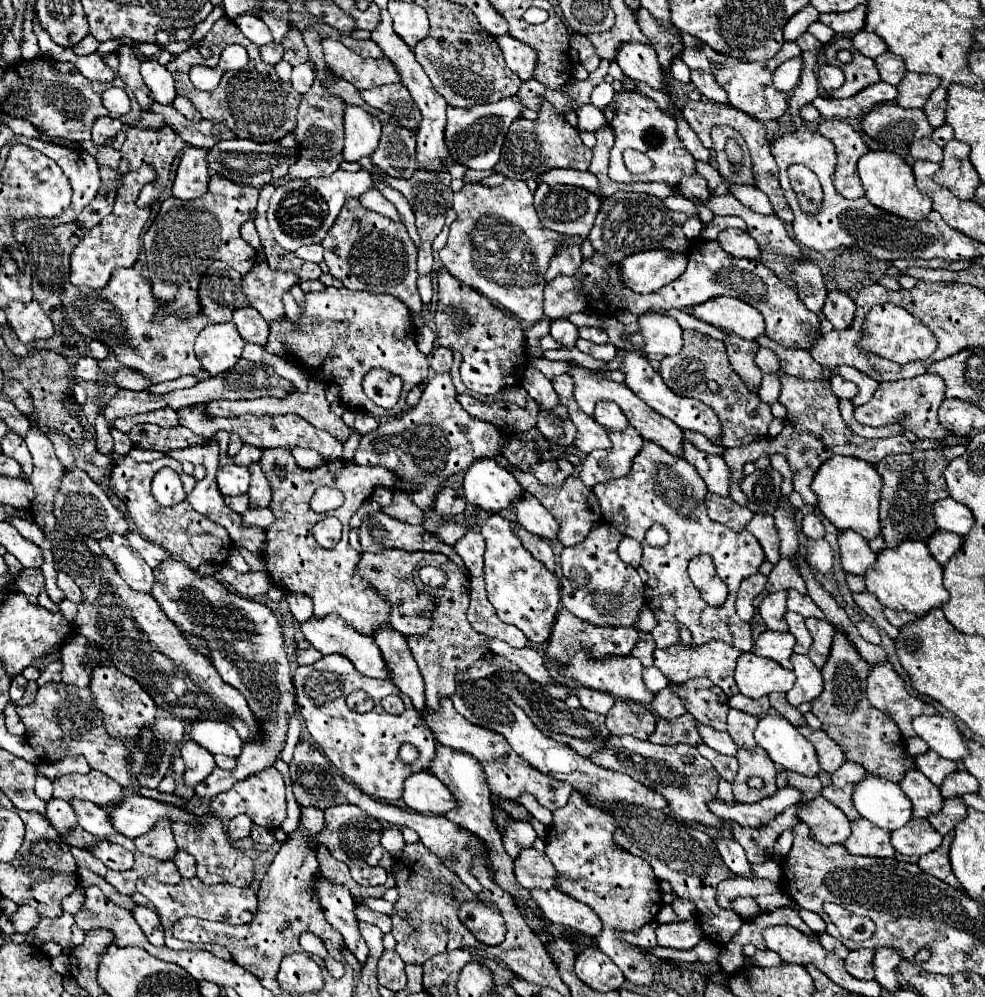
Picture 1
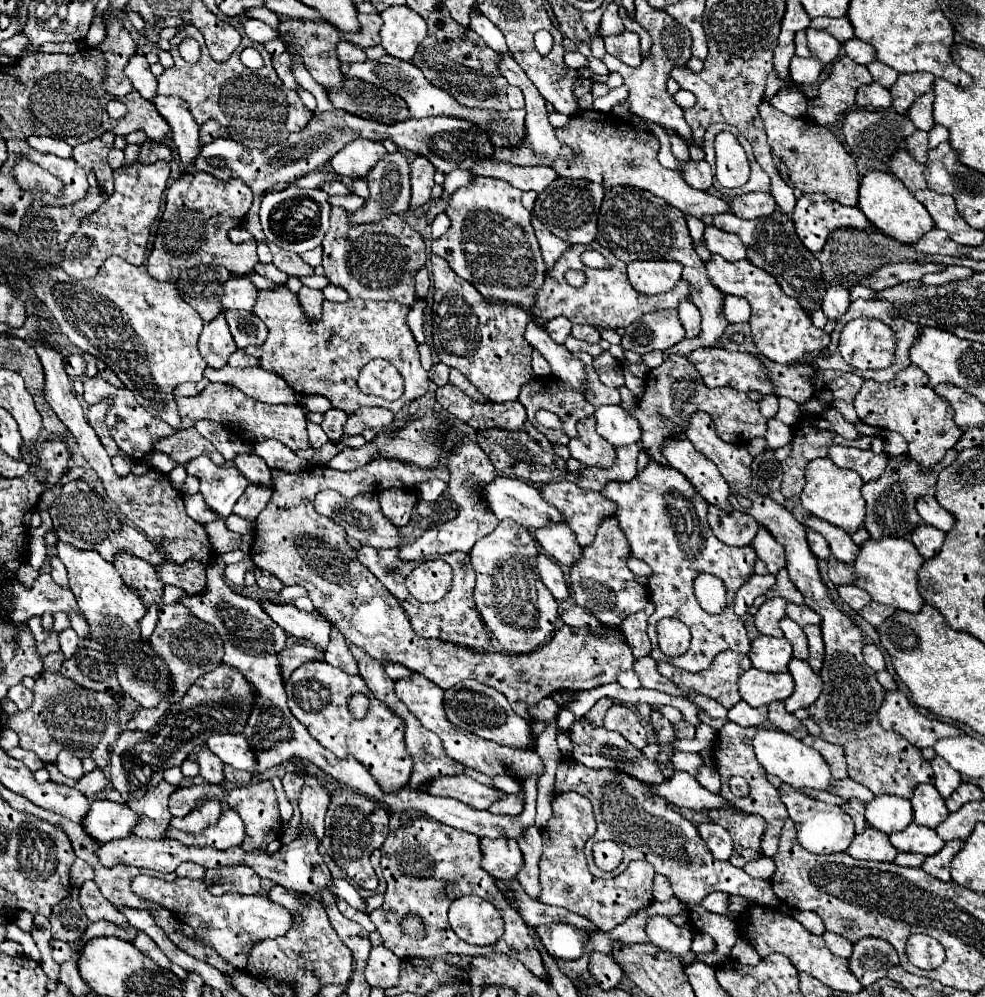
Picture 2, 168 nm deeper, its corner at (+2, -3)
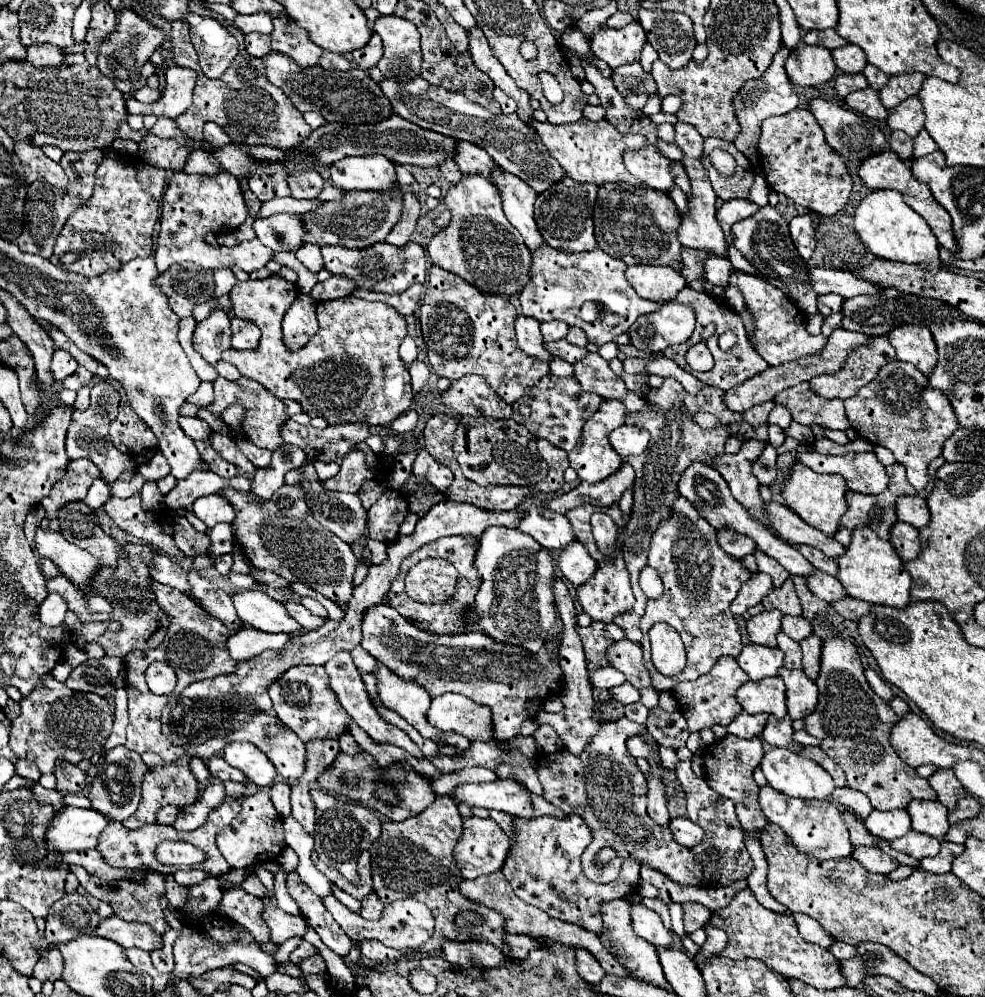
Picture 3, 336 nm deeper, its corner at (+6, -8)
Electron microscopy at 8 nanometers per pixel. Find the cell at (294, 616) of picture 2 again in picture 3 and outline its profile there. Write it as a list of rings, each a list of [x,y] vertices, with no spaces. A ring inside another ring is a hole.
[[[240,591],[232,595],[232,599],[238,617],[254,629],[288,635],[294,635],[302,629],[302,625],[290,617],[288,609],[282,603],[270,599],[262,591]]]

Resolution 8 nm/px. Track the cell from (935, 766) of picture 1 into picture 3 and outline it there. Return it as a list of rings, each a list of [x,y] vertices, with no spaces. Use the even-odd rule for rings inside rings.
[[[938,769],[936,773],[930,775],[928,781],[930,781],[932,789],[936,791],[938,801],[940,801],[944,807],[948,807],[950,811],[956,807],[956,801],[966,795],[964,787],[962,787],[962,785],[958,783],[958,779],[954,777],[954,771],[942,771],[942,769]]]

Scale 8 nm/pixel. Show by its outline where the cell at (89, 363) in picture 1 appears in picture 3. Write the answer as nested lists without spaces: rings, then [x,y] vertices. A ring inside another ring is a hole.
[[[56,349],[50,369],[52,369],[52,375],[54,375],[56,381],[64,381],[66,377],[70,377],[78,369],[78,363],[76,363],[76,359],[68,351]]]

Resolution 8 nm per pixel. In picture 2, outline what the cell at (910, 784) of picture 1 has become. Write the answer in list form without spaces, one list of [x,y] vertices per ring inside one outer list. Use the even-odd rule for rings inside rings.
[[[932,784],[916,786],[910,802],[914,810],[914,822],[928,826],[928,828],[936,828],[950,814],[944,798],[938,794],[938,790]]]

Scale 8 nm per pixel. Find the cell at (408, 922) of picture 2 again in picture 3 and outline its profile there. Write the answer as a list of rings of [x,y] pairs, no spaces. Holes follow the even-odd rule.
[[[324,897],[322,899],[326,909],[332,913],[332,917],[336,919],[336,923],[346,931],[346,935],[354,941],[364,941],[364,939],[375,939],[382,942],[387,947],[397,950],[416,949],[422,947],[432,931],[434,931],[434,917],[430,913],[430,909],[426,905],[422,905],[420,901],[412,899],[396,900],[387,905],[383,911],[382,917],[378,921],[366,921],[360,915],[352,913],[350,909],[346,909],[336,897]]]

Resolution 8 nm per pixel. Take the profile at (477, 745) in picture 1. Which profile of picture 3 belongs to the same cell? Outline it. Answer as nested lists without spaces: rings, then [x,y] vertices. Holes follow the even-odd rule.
[[[378,665],[374,673],[376,673],[376,679],[378,679],[378,691],[380,691],[380,699],[382,699],[384,707],[388,707],[388,709],[400,713],[400,715],[402,715],[402,717],[404,717],[404,719],[406,719],[416,731],[420,731],[422,737],[434,741],[436,745],[444,743],[444,745],[454,747],[454,749],[456,749],[456,755],[462,755],[462,753],[470,747],[470,741],[468,741],[466,737],[462,737],[462,735],[458,735],[458,733],[444,733],[444,731],[438,731],[436,727],[432,727],[432,725],[428,723],[428,719],[426,719],[426,711],[430,709],[432,697],[428,695],[428,691],[426,691],[422,685],[412,683],[410,679],[406,681],[406,679],[402,679],[402,677],[398,677],[396,673],[392,673],[392,671],[390,671],[388,667],[384,667],[384,665]]]

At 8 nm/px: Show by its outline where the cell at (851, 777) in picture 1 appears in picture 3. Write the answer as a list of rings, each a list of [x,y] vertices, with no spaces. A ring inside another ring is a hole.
[[[850,787],[836,789],[836,791],[832,793],[832,797],[834,797],[840,805],[850,807],[850,809],[854,809],[856,813],[860,813],[864,819],[866,819],[866,817],[870,815],[870,811],[872,811],[872,805],[870,805],[870,801],[866,799],[866,795],[862,795],[860,791],[854,791],[854,789],[850,789]]]

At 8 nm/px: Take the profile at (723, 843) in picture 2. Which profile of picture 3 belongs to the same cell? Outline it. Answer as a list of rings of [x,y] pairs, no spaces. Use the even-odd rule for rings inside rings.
[[[676,817],[670,821],[670,829],[672,829],[672,835],[678,843],[686,845],[686,847],[698,847],[704,837],[706,837],[706,831],[702,827],[698,827],[696,823],[692,823],[688,817]]]

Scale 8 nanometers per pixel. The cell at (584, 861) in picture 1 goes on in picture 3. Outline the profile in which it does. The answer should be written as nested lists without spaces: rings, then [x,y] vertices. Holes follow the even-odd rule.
[[[542,815],[536,819],[520,819],[514,817],[516,839],[510,845],[510,853],[502,873],[506,875],[508,883],[512,885],[514,893],[550,917],[580,925],[594,933],[602,933],[602,917],[600,907],[606,901],[634,897],[640,883],[640,863],[638,861],[624,861],[620,875],[616,881],[608,885],[596,885],[582,873],[580,855],[584,851],[584,843],[592,841],[592,833],[586,821],[578,815],[564,815],[552,817]]]

